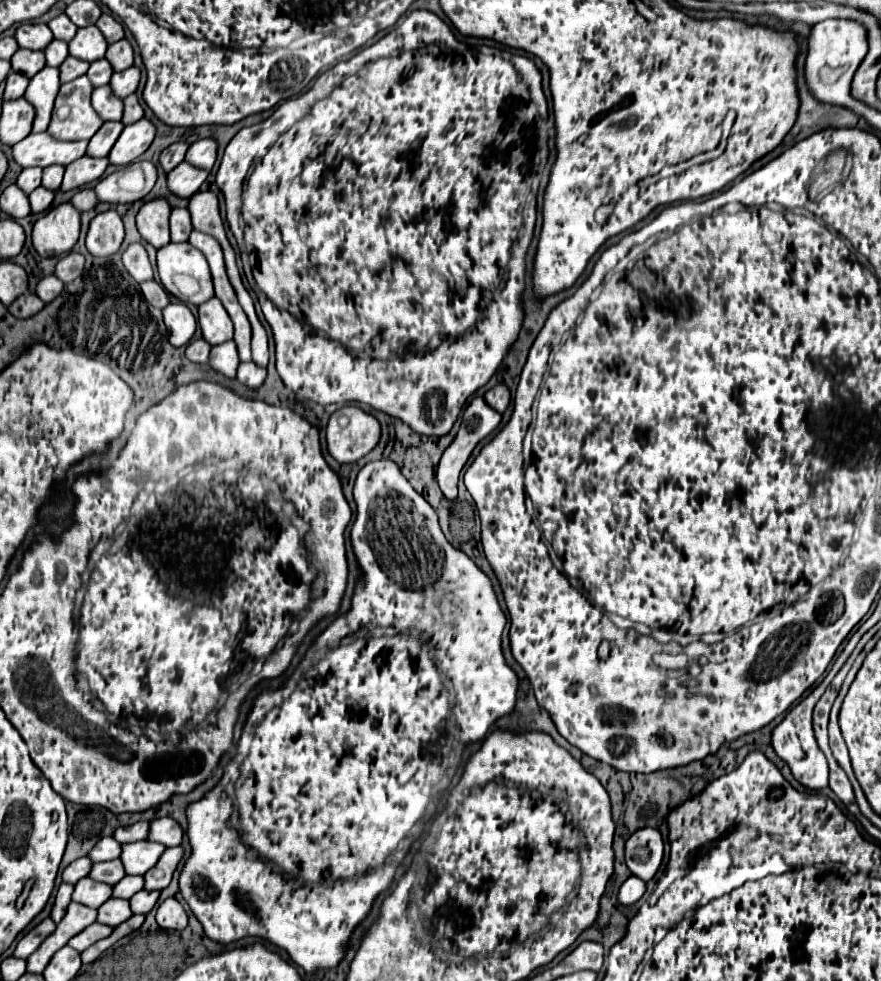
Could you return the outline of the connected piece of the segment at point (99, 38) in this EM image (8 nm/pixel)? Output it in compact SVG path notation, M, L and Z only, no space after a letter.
M96 26L78 28L76 36L68 42L70 56L86 60L86 62L94 62L94 60L102 58L106 48L108 48L108 42L104 40L102 32Z

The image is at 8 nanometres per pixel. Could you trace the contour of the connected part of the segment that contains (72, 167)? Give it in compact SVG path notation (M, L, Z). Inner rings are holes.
M82 156L82 158L74 160L72 164L66 166L60 190L68 192L68 190L74 190L74 188L80 188L80 186L84 186L88 182L98 180L104 174L106 166L108 166L108 158Z

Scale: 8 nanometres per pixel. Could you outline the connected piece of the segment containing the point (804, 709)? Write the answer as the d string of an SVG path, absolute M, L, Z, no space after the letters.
M822 682L818 688L814 688L796 708L792 708L784 720L772 730L772 748L776 752L778 758L782 758L788 766L790 766L790 772L792 776L804 786L804 788L810 788L810 790L822 790L828 786L828 764L826 764L826 758L822 754L822 750L818 750L818 744L816 744L816 738L814 738L814 732L812 732L812 710L814 710L814 704L818 702L818 698L822 696L826 688L826 682Z

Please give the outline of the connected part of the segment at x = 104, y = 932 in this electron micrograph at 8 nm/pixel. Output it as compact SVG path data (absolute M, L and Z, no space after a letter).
M94 922L94 924L86 926L82 932L78 932L74 938L70 938L70 940L68 940L68 946L74 948L74 950L78 950L78 952L82 952L82 950L86 950L88 946L92 946L94 942L98 942L100 938L106 938L110 932L112 932L112 926Z

